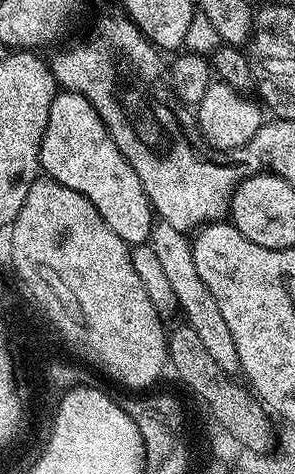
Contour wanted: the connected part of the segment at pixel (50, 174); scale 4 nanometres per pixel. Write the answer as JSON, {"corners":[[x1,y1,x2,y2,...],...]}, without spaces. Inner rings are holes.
{"corners":[[65,90,56,94,49,109,49,125,45,125,45,137,41,141,39,166,45,172,46,178,56,179,61,185,75,189,77,193,81,193,81,197,88,199,97,209,97,213,101,213,105,225,109,225,109,229,113,229,113,233,117,233,117,237,121,237,128,245,138,245,150,240,153,230,151,202,147,200,137,173,133,173,133,165,125,161,121,149,117,149,109,129,101,121,97,109,93,109,93,105,89,105,85,97]]}

